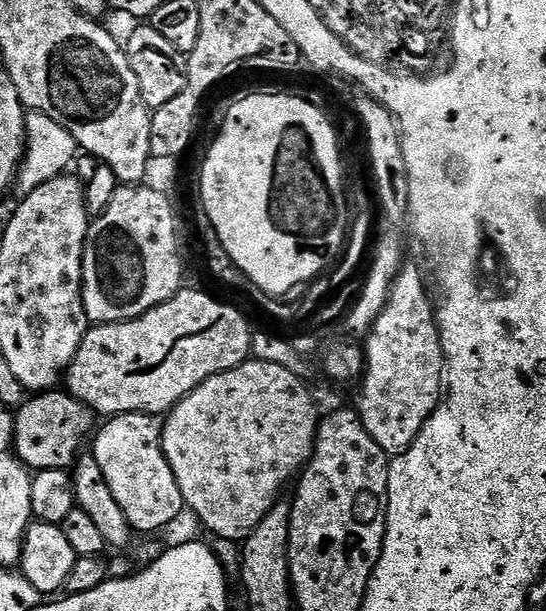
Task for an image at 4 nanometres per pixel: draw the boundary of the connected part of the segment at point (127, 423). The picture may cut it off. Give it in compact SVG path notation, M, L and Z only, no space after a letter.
M133 411L129 415L115 415L104 420L105 423L96 428L95 436L91 441L91 453L95 461L99 461L99 469L103 469L103 477L107 477L107 485L115 501L119 501L119 509L127 517L129 526L134 532L161 531L169 527L181 511L186 510L185 498L179 489L179 481L175 481L175 473L167 461L161 448L161 429L163 426L160 418L145 414L144 411Z

